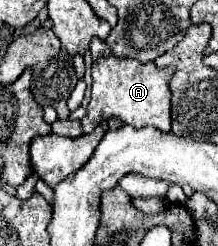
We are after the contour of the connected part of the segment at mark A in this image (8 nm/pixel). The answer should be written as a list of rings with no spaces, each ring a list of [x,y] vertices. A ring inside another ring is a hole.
[[[108,56],[100,58],[92,66],[92,98],[88,104],[88,112],[82,118],[84,134],[90,134],[98,124],[120,118],[124,124],[134,128],[154,126],[160,132],[171,131],[171,92],[168,86],[170,70],[160,70],[154,62],[142,64],[128,58]]]

